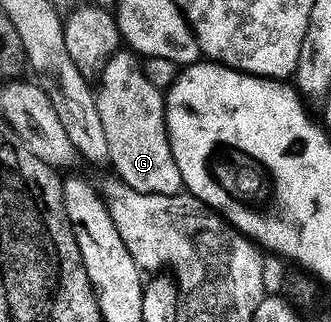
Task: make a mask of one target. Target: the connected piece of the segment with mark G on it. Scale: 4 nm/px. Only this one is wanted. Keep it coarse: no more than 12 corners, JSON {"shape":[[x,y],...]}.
{"shape":[[120,49],[95,88],[115,178],[182,191],[162,91]]}

